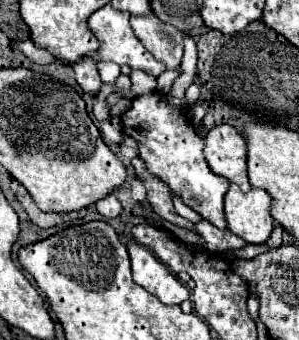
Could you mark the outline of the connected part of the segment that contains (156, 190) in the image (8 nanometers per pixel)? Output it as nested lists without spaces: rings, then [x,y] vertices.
[[[133,157],[131,159],[133,167],[135,167],[135,173],[143,179],[143,185],[147,189],[147,201],[151,203],[151,207],[155,209],[155,213],[159,213],[163,219],[179,225],[179,227],[187,227],[187,229],[193,229],[193,223],[183,219],[179,213],[175,213],[175,207],[173,207],[173,195],[171,195],[171,189],[165,181],[161,181],[159,177],[155,177],[153,173],[149,173],[145,161],[141,157]]]

